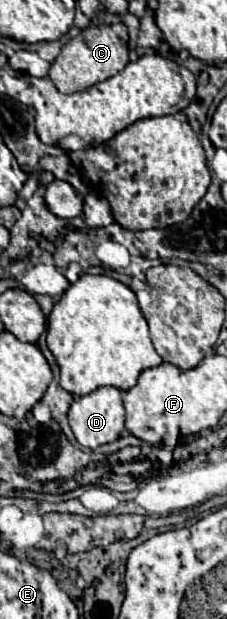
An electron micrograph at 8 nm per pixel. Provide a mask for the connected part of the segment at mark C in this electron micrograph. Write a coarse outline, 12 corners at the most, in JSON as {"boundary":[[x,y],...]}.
{"boundary":[[123,23],[69,40],[49,78],[63,94],[87,90],[129,62]]}

